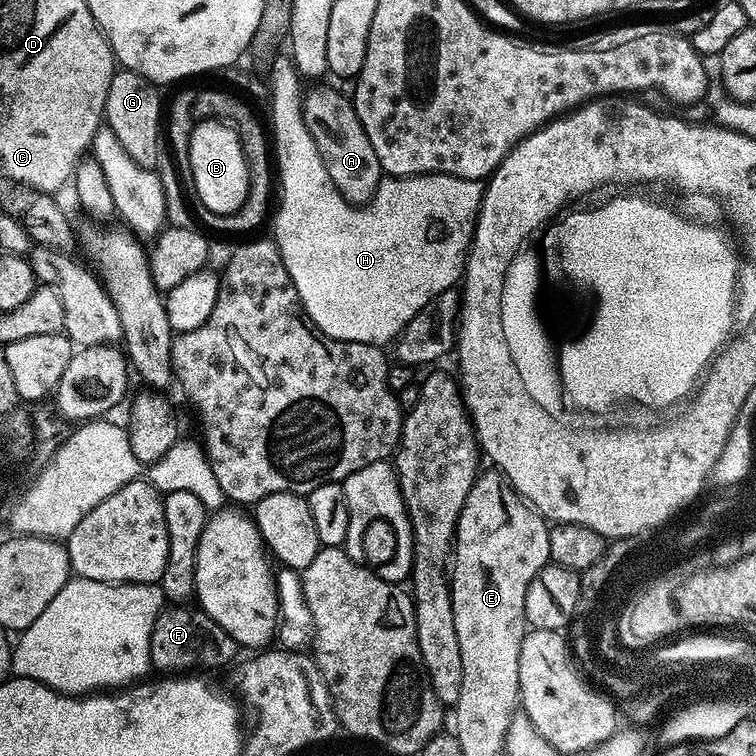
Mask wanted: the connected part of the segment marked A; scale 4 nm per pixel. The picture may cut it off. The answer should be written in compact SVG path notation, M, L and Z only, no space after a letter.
M316 88L302 100L302 119L310 130L322 154L326 174L348 204L365 206L371 203L382 179L378 154L366 138L366 130L356 113L356 105L332 88Z

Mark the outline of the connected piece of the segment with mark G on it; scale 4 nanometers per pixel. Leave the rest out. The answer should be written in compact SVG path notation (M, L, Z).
M120 70L113 75L104 107L107 127L112 128L114 134L118 134L118 142L122 142L124 152L145 166L157 163L156 155L162 146L160 92L161 89L151 80L147 80L142 73Z

